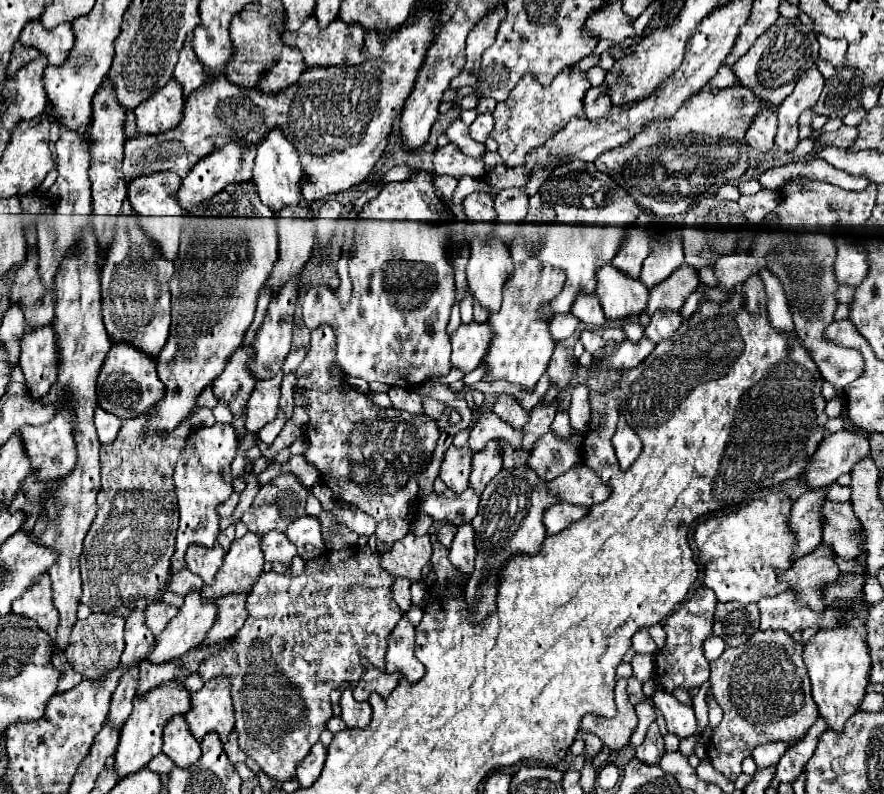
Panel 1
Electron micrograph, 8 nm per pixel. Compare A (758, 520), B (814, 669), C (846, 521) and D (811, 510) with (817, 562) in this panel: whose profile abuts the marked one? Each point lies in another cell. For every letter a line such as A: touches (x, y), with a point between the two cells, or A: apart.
A: touches (784, 570)
B: touches (827, 587)
C: touches (830, 547)
D: touches (809, 551)

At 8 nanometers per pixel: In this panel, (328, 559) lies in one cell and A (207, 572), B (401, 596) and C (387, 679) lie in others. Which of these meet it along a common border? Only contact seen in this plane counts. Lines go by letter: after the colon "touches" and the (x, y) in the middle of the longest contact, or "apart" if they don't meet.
A: apart
B: touches (394, 598)
C: touches (372, 665)

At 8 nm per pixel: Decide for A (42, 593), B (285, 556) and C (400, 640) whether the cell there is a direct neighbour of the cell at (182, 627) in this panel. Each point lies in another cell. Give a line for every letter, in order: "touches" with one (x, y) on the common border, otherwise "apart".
A: apart
B: apart
C: apart

